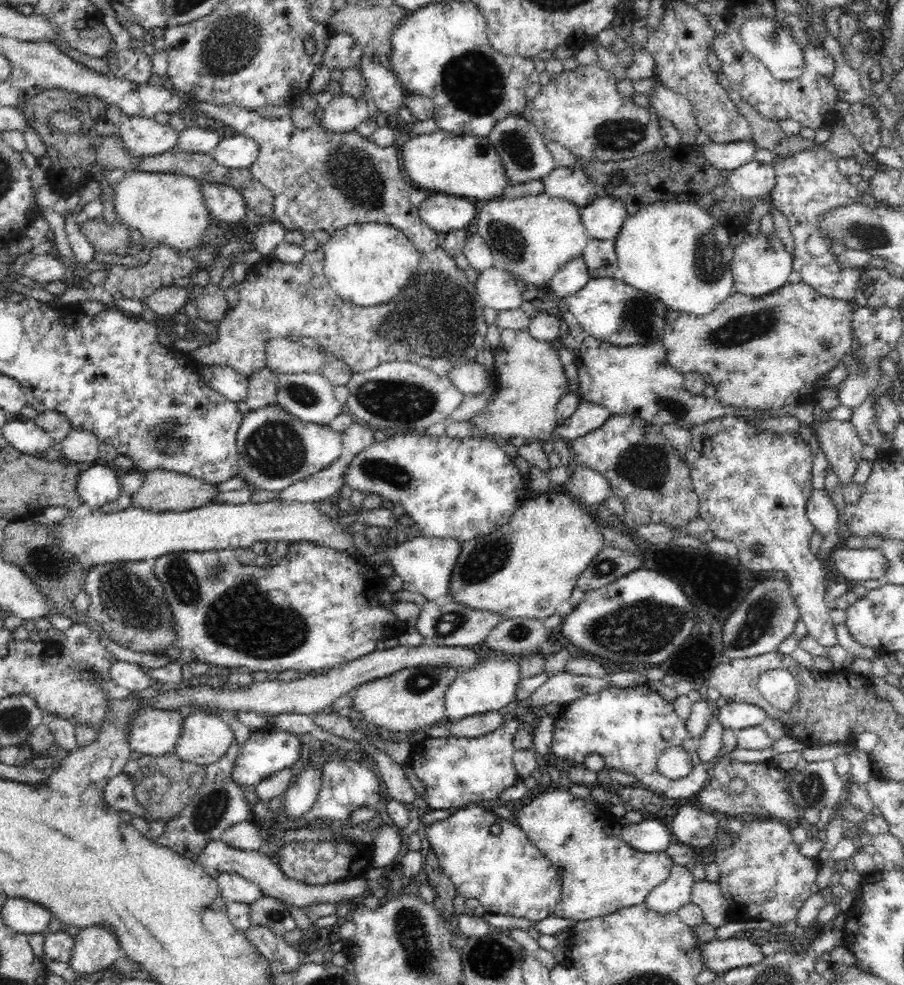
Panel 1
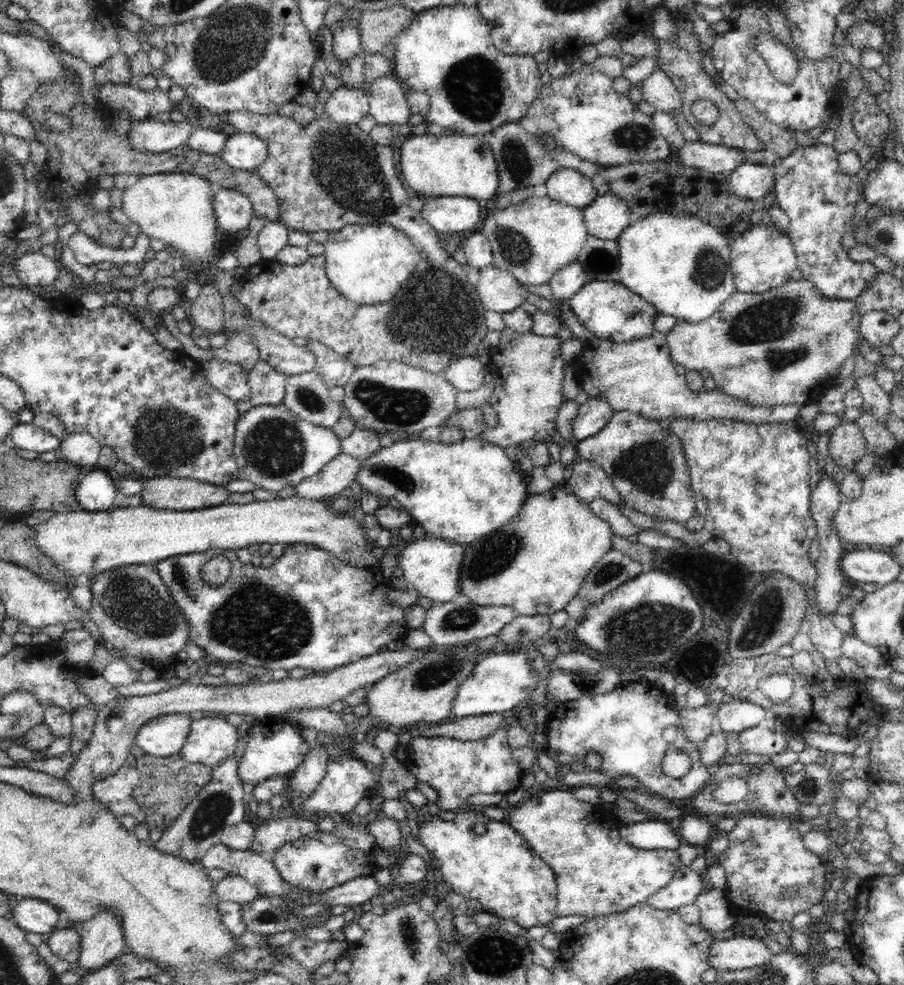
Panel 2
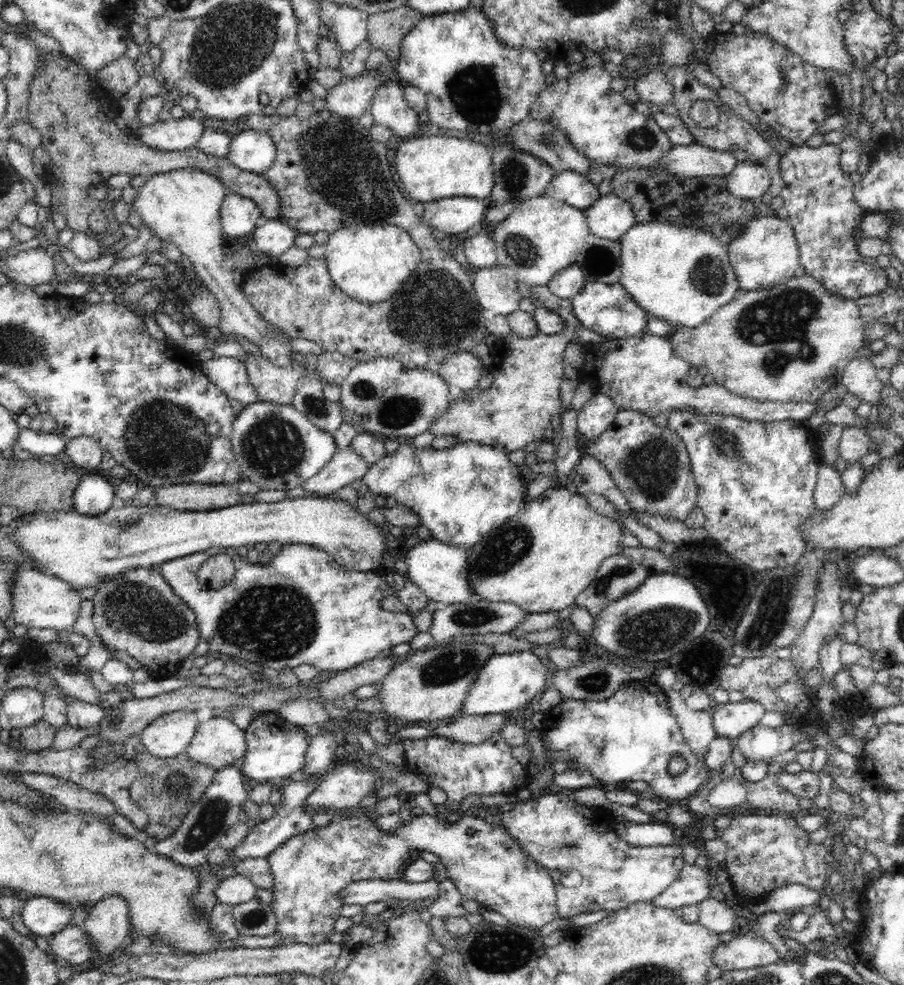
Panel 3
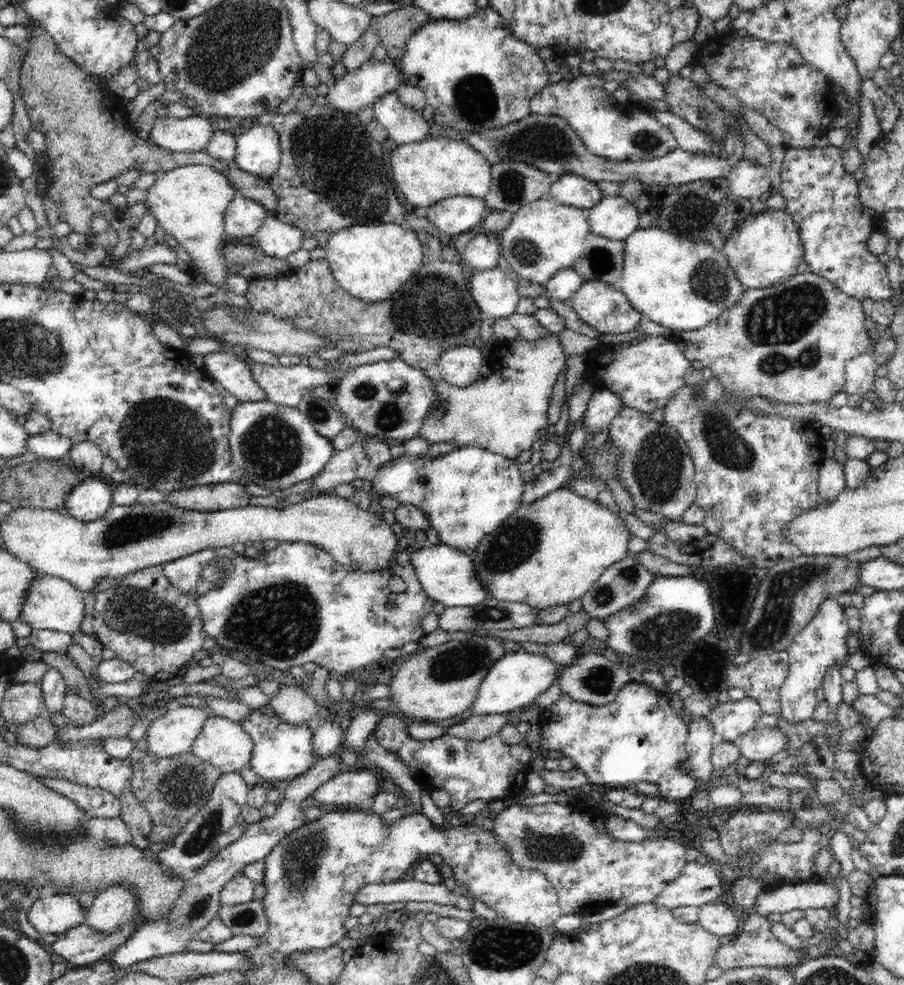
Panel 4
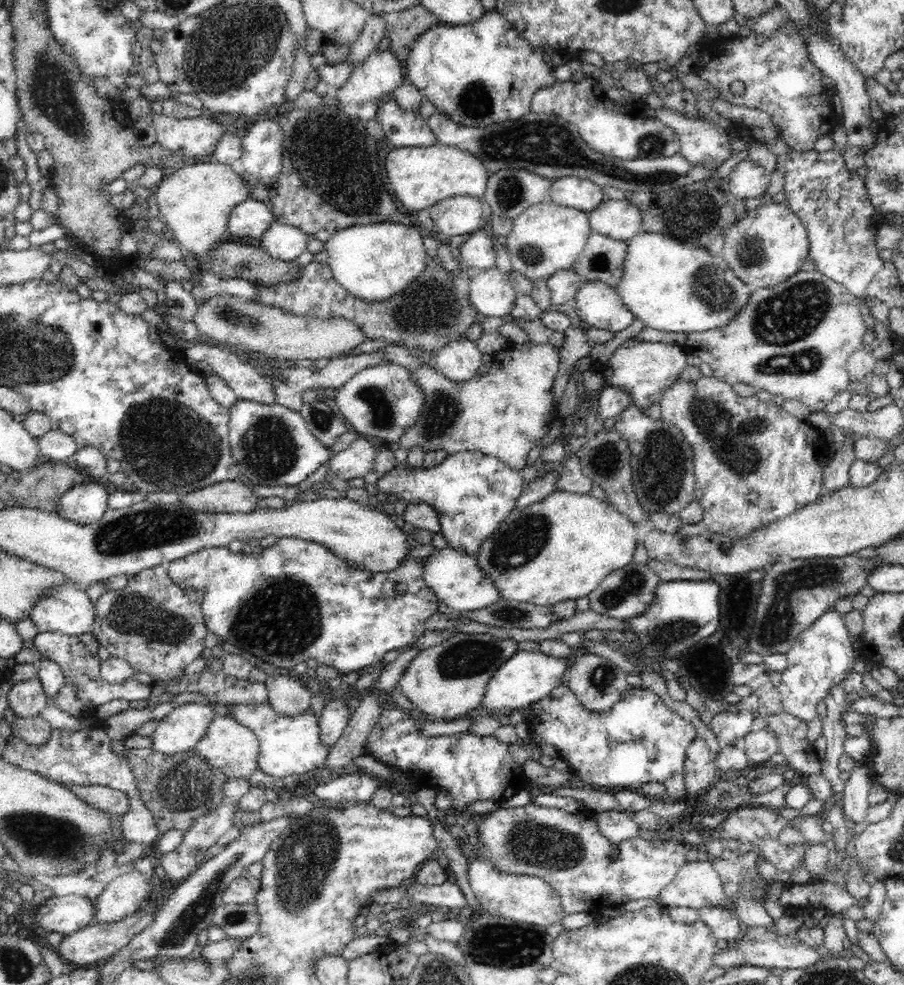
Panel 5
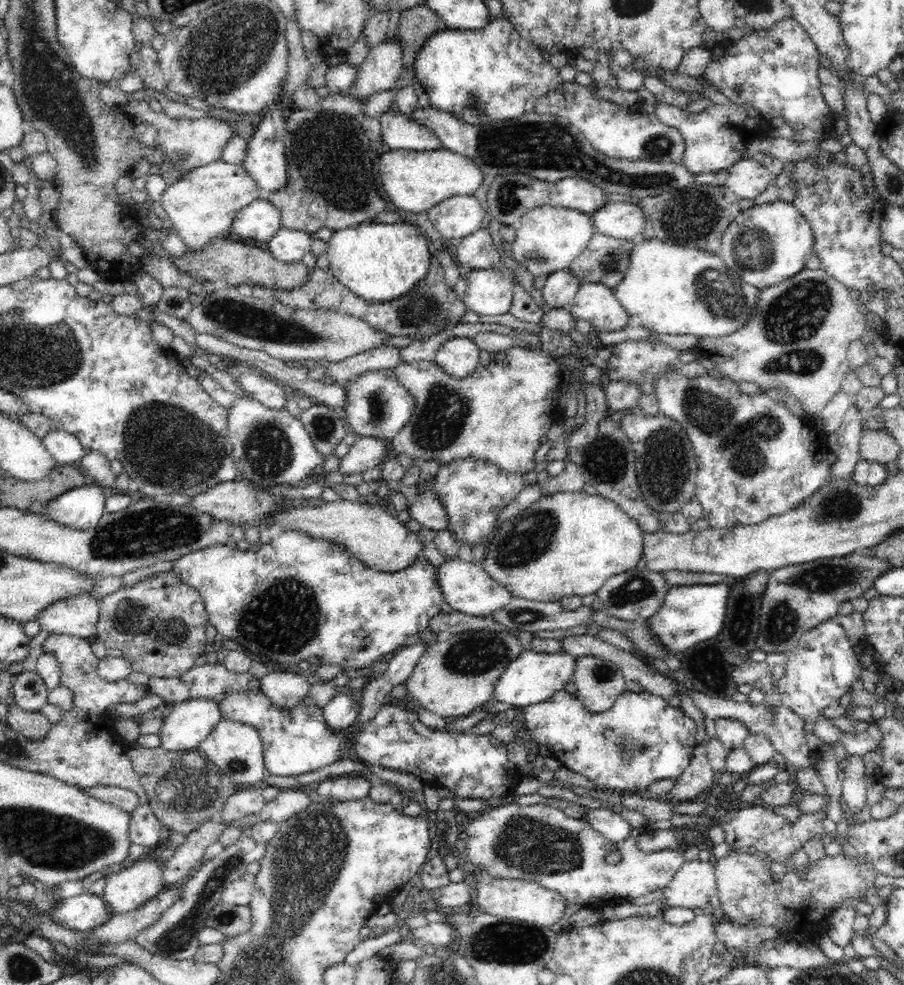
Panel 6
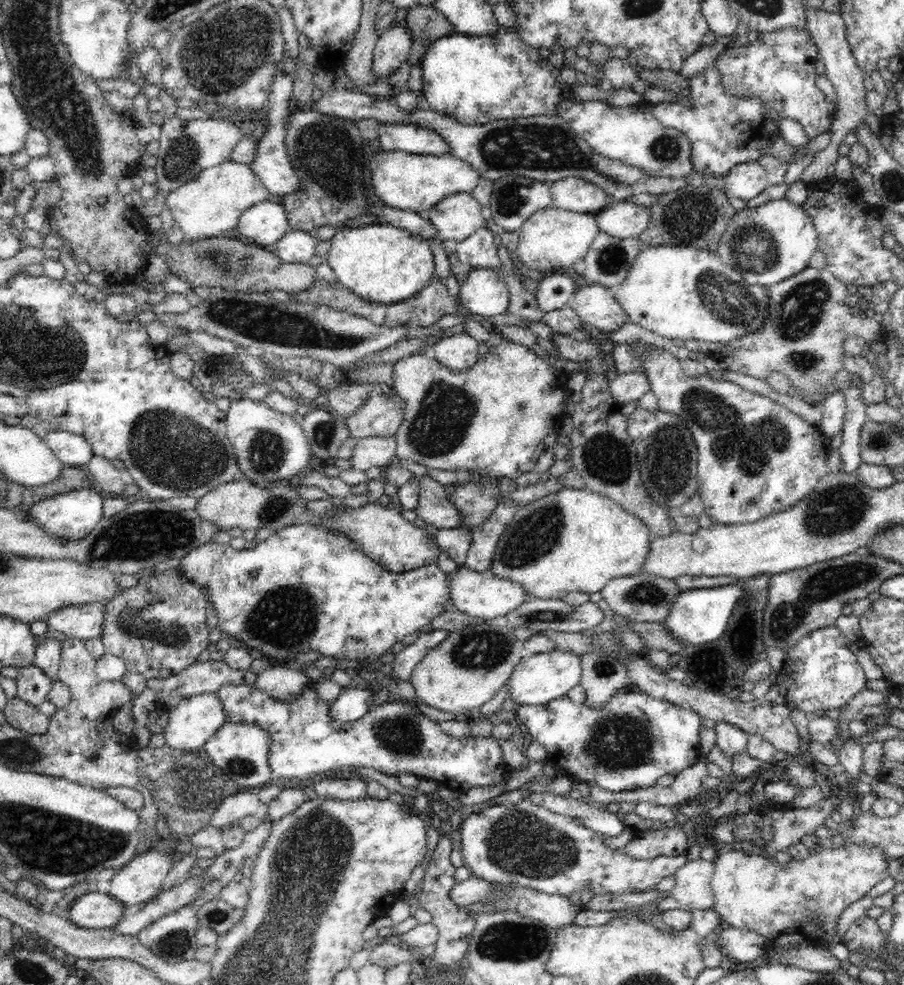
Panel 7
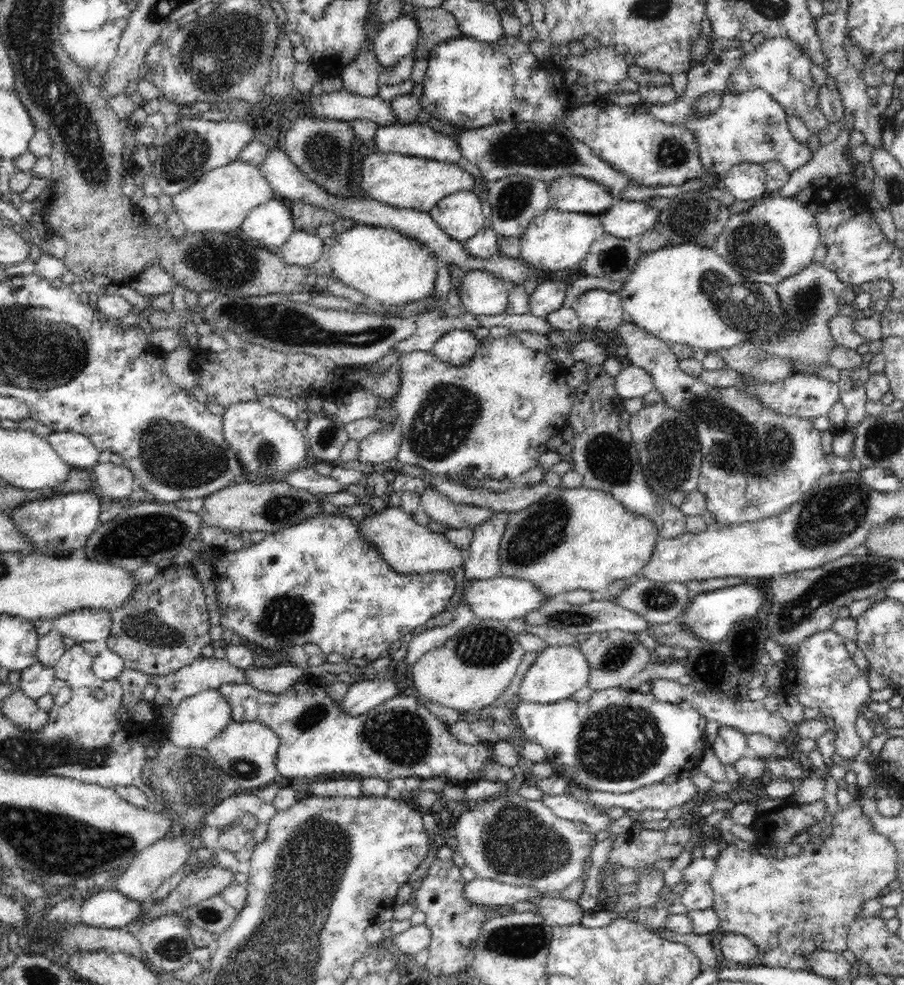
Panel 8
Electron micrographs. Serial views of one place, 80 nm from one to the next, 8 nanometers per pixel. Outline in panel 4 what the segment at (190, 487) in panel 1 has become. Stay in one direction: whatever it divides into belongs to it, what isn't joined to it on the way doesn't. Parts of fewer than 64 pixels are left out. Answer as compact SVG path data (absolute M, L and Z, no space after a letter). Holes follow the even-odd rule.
M240 480L236 482L220 482L208 486L193 486L192 488L173 490L167 493L167 501L178 508L197 511L217 511L236 507L240 509L248 506L250 494L246 492L246 485Z

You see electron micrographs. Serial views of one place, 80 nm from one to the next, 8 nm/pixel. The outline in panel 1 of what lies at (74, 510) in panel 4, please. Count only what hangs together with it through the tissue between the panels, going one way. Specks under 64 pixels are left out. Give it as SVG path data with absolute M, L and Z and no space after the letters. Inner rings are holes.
M98 461L80 473L77 491L83 504L94 510L118 498L122 485L116 475L116 467Z

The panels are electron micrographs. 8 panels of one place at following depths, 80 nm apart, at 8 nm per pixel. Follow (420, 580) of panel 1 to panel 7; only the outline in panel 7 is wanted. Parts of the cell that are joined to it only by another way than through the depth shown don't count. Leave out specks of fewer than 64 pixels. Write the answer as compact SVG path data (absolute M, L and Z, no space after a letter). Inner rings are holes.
M464 565L449 576L449 598L454 603L454 609L465 613L468 617L484 618L485 622L488 622L491 619L508 616L508 612L514 612L516 608L520 608L530 600L530 595L526 595L524 587L520 584L498 579L489 570L479 574Z

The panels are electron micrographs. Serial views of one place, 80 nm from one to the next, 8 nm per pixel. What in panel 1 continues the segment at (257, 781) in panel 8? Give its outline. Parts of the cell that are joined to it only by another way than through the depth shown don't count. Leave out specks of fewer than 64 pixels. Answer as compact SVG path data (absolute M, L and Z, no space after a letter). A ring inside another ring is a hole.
M204 710L192 711L190 716L184 718L184 728L182 728L180 736L176 741L174 752L184 762L207 767L219 758L222 758L235 739L235 732L230 728L231 726L228 722L225 722L222 717L216 716L212 712L206 713Z

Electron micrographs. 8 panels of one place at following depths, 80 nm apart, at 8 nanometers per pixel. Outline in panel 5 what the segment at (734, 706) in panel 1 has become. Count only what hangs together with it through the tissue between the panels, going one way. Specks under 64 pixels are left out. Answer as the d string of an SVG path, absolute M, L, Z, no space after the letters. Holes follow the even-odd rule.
M750 694L736 704L736 712L732 710L713 716L707 727L718 738L721 747L734 745L738 739L745 738L758 716L759 705L759 698L755 694Z

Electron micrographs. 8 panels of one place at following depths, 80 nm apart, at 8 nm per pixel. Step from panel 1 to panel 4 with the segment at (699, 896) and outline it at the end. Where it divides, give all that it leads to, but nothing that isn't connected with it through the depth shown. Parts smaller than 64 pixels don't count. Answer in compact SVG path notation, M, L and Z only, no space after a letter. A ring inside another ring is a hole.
M718 900L699 906L699 923L716 936L734 936L740 932L741 919L739 913Z

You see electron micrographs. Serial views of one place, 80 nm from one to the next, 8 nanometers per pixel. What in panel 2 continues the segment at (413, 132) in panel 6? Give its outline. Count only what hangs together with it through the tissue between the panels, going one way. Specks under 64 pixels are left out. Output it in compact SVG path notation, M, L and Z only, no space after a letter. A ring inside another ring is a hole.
M393 73L373 80L369 94L369 114L377 125L409 124L412 112L407 102L407 89Z

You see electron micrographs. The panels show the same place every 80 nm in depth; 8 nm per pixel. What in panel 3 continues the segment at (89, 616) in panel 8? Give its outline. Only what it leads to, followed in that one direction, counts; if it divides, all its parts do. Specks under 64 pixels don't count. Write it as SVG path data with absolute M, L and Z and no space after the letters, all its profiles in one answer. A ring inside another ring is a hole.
M23 566L16 571L12 580L12 614L15 624L23 624L28 629L52 629L56 631L72 631L73 624L80 616L82 599L78 590L70 587L68 582L60 578L36 571L30 566Z

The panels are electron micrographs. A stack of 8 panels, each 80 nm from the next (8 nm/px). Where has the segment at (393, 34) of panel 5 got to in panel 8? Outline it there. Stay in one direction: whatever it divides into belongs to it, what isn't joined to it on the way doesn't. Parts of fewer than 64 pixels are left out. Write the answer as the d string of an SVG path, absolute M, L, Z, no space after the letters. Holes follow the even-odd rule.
M441 6L415 7L413 15L419 28L418 42L412 54L416 59L427 59L437 44L463 36L458 28L456 17Z

